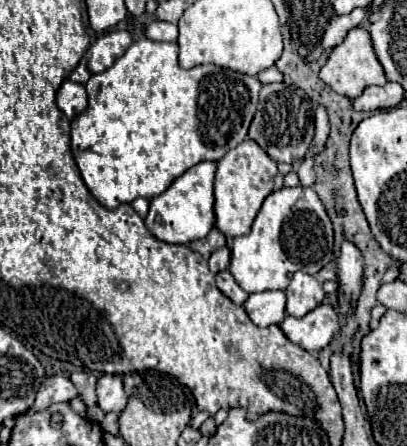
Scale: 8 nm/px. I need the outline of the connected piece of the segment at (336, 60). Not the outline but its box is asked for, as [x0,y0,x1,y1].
[319,27,387,99]

